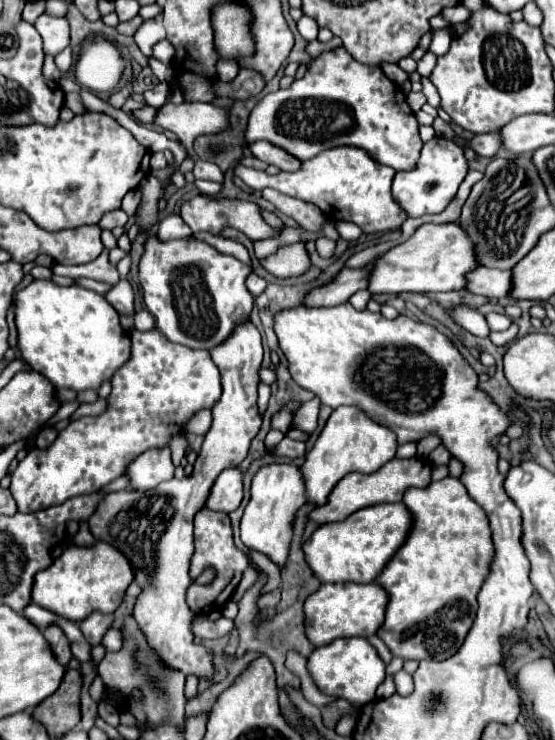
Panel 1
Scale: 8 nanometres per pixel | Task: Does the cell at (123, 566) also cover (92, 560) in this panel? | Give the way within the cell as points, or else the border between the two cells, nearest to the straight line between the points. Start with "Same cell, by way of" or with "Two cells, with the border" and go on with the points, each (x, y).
Same cell, by way of (107, 570)

